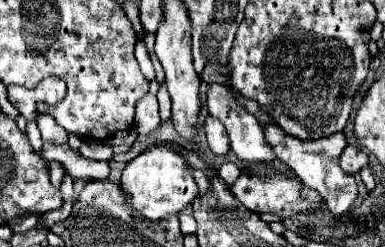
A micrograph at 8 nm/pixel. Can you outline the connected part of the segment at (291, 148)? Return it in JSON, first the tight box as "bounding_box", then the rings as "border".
{"bounding_box":[264,123,358,219],"border":[[[266,123],[264,125],[264,137],[268,141],[268,145],[274,149],[274,153],[278,155],[280,161],[284,161],[298,177],[300,181],[318,191],[322,195],[322,199],[326,201],[330,213],[338,219],[344,211],[348,211],[354,203],[354,199],[358,197],[358,189],[356,189],[356,181],[352,175],[346,175],[340,165],[338,165],[338,157],[344,151],[346,143],[346,135],[344,133],[334,133],[326,139],[316,139],[316,141],[300,141],[292,135],[286,135],[278,125],[274,123]]]}

